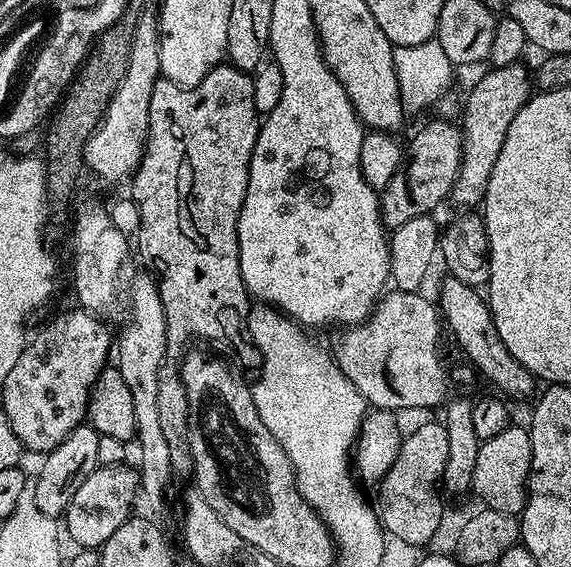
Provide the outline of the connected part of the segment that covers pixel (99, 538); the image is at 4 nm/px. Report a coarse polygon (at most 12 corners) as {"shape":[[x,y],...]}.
{"shape":[[100,465],[65,514],[76,546],[98,550],[132,516],[139,474]]}

